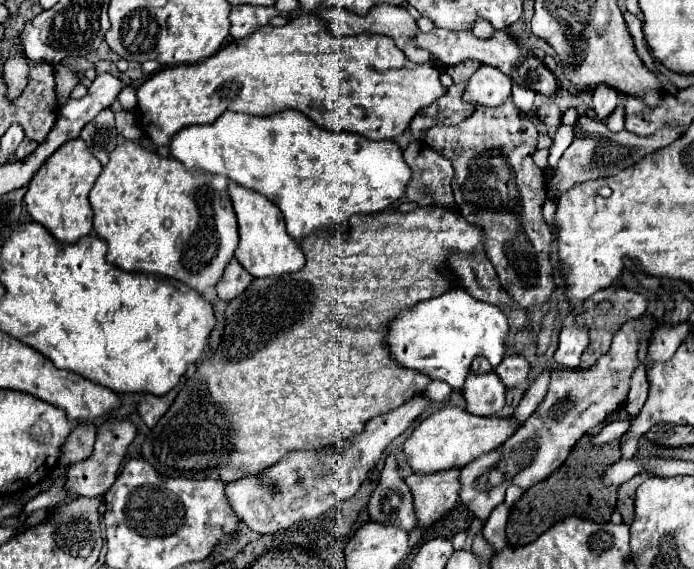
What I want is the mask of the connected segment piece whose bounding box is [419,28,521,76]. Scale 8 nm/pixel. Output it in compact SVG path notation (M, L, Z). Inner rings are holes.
M435 28L433 32L429 34L423 34L419 32L419 48L427 48L433 58L441 60L443 64L447 66L457 66L461 62L467 62L467 60L477 60L481 64L489 64L489 66L495 66L499 68L501 72L505 72L507 76L511 76L511 72L515 70L515 66L519 64L521 60L521 52L519 52L519 46L517 42L509 36L509 32L495 32L493 38L489 40L481 40L481 38L475 38L473 32L447 32L447 30L441 30L441 28Z

